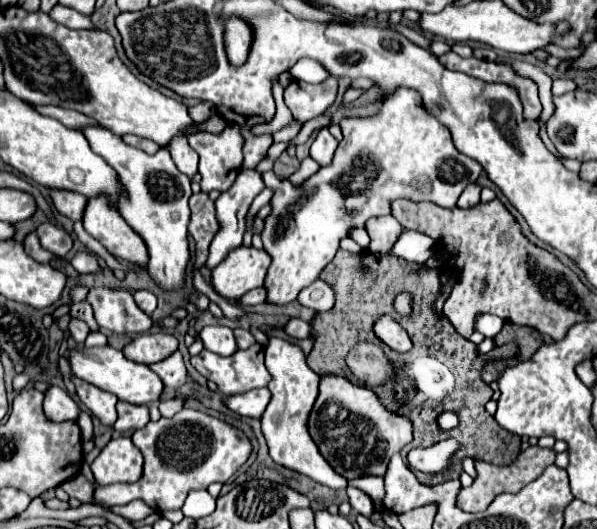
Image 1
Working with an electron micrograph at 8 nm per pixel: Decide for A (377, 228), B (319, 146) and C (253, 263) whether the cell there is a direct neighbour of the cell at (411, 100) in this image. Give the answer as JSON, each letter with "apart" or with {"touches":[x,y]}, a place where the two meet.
{"A":{"touches":[375,216]},"B":{"touches":[333,156]},"C":{"touches":[268,266]}}

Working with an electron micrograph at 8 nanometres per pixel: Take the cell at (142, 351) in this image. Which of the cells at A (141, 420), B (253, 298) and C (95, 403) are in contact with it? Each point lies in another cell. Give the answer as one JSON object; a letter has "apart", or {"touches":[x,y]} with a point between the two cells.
{"A":"apart","B":"apart","C":"apart"}

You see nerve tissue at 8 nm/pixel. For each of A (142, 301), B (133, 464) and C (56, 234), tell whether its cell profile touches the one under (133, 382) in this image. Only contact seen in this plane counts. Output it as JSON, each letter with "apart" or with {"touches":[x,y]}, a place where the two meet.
{"A":"apart","B":"apart","C":"apart"}

